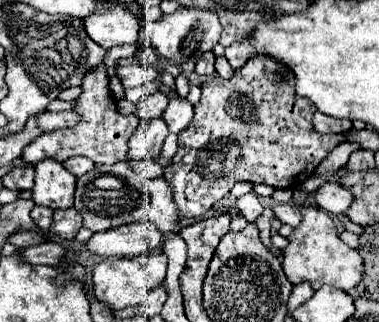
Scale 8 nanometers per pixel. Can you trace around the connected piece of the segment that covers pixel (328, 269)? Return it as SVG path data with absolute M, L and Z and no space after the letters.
M315 205L301 207L301 223L293 227L287 239L289 239L289 245L281 249L281 255L283 255L281 263L283 263L283 271L287 279L293 285L307 281L311 283L315 291L323 285L331 285L341 291L349 291L361 281L361 273L363 273L361 255L357 253L357 249L351 249L349 245L345 245L339 239L333 219L325 211L317 209Z

